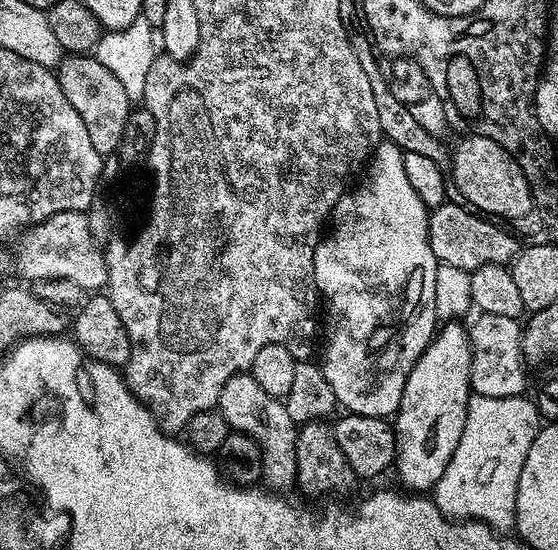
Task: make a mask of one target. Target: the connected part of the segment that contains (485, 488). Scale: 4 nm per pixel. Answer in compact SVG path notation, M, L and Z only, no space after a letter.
M472 394L467 401L465 429L461 441L441 473L441 481L433 488L437 509L452 521L474 521L507 533L514 528L517 509L517 481L521 481L521 465L529 457L529 449L541 426L539 408L523 395L513 397L481 397Z

